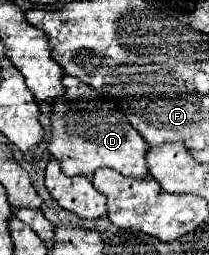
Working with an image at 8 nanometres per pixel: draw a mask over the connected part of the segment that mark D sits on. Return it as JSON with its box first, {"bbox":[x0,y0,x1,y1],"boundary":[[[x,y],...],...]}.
{"bbox":[48,75,150,179],"boundary":[[[66,75],[62,79],[66,85],[66,95],[58,97],[52,103],[52,139],[48,143],[50,153],[60,161],[64,175],[86,175],[92,177],[96,169],[110,167],[126,177],[144,179],[148,177],[146,151],[150,145],[146,139],[130,125],[130,121],[116,109],[110,109],[102,103],[102,97],[96,91],[78,81],[76,77]]]}

